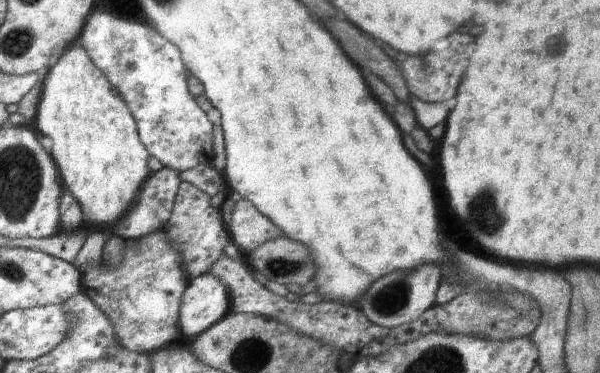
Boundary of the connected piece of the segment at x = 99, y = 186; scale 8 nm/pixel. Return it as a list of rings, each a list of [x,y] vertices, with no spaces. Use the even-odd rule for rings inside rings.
[[[75,42],[71,46],[67,46],[64,51],[61,51],[51,66],[43,73],[41,83],[42,97],[37,107],[36,117],[33,119],[33,126],[38,129],[40,136],[49,136],[53,146],[50,155],[53,157],[55,164],[58,166],[59,174],[63,178],[65,188],[73,195],[73,198],[79,205],[82,212],[82,217],[85,226],[88,229],[92,228],[107,228],[111,224],[115,224],[121,217],[125,216],[125,212],[131,208],[131,205],[137,200],[137,196],[142,189],[144,180],[151,174],[151,170],[147,166],[149,162],[150,152],[143,146],[137,132],[137,125],[129,107],[122,99],[122,96],[117,92],[117,89],[109,82],[109,79],[92,63],[92,60],[87,56],[85,49]]]

